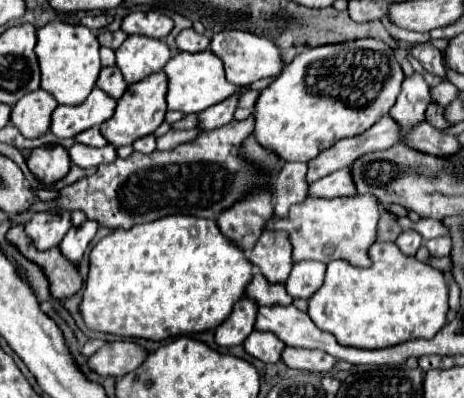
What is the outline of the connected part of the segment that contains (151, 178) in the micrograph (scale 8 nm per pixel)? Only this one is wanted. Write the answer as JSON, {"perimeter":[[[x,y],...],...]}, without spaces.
{"perimeter":[[[253,114],[245,120],[231,120],[229,124],[199,134],[193,142],[177,146],[173,152],[133,152],[129,158],[115,158],[111,164],[101,164],[95,174],[77,180],[61,190],[61,198],[45,204],[37,200],[31,210],[21,214],[17,222],[27,222],[33,212],[41,210],[83,210],[89,220],[97,220],[111,230],[131,228],[159,220],[169,214],[191,214],[201,218],[215,218],[221,210],[233,206],[251,184],[267,182],[265,176],[255,174],[255,166],[239,158],[243,140],[253,132]]]}

